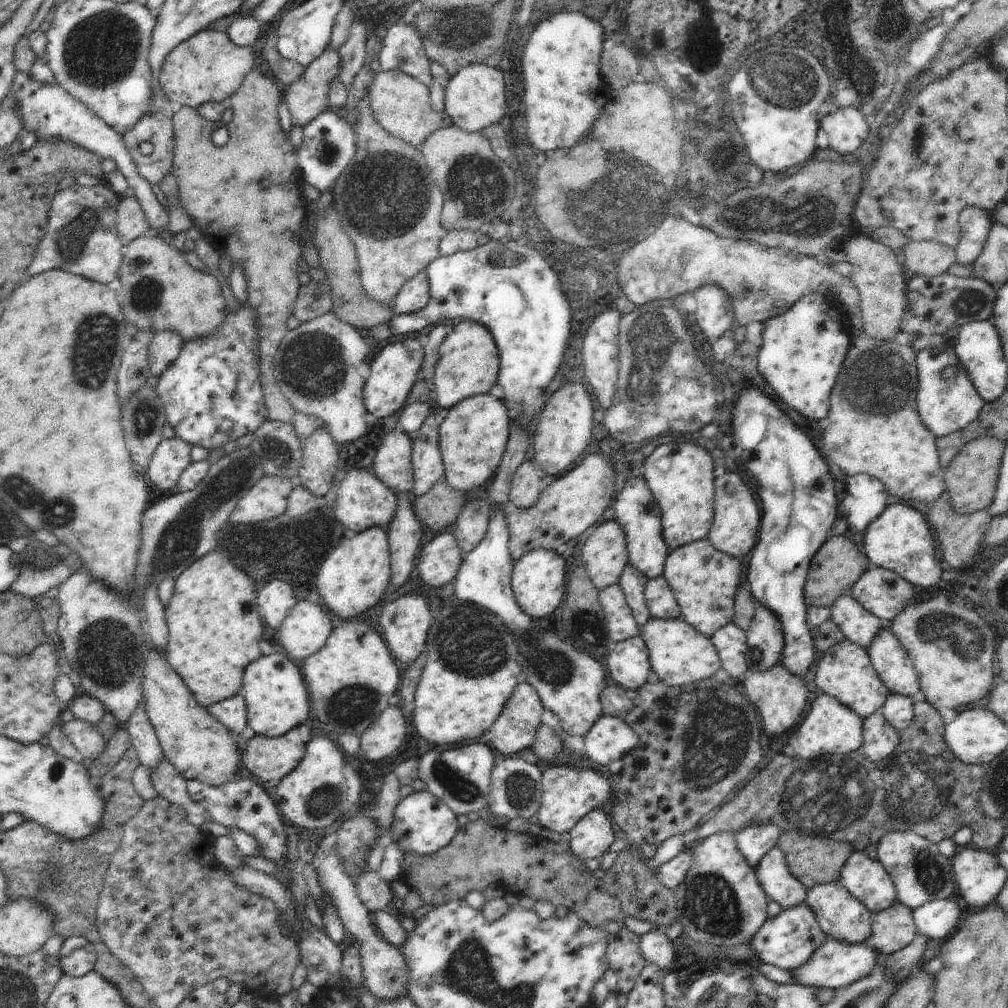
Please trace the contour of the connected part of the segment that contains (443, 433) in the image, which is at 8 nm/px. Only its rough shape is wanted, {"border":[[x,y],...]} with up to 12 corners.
{"border":[[490,393],[439,426],[444,479],[468,492],[494,476],[511,419]]}

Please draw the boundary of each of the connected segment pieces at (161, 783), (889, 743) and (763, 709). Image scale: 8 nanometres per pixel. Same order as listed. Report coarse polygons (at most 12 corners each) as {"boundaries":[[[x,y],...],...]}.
{"boundaries":[[[164,756],[151,772],[157,794],[183,809],[185,778]],[[878,709],[863,719],[857,750],[870,763],[890,756],[901,735]],[[782,664],[744,683],[768,738],[802,718],[803,678]]]}

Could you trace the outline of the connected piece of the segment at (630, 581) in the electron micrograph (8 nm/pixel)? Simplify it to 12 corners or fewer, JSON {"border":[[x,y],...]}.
{"border":[[628,563],[618,582],[641,628],[652,618],[647,576]]}

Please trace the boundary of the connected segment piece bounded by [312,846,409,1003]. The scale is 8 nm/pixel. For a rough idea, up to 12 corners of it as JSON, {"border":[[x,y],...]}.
{"border":[[340,856],[313,860],[345,930],[361,942],[364,985],[379,1001],[408,994],[402,953],[371,923]]}

